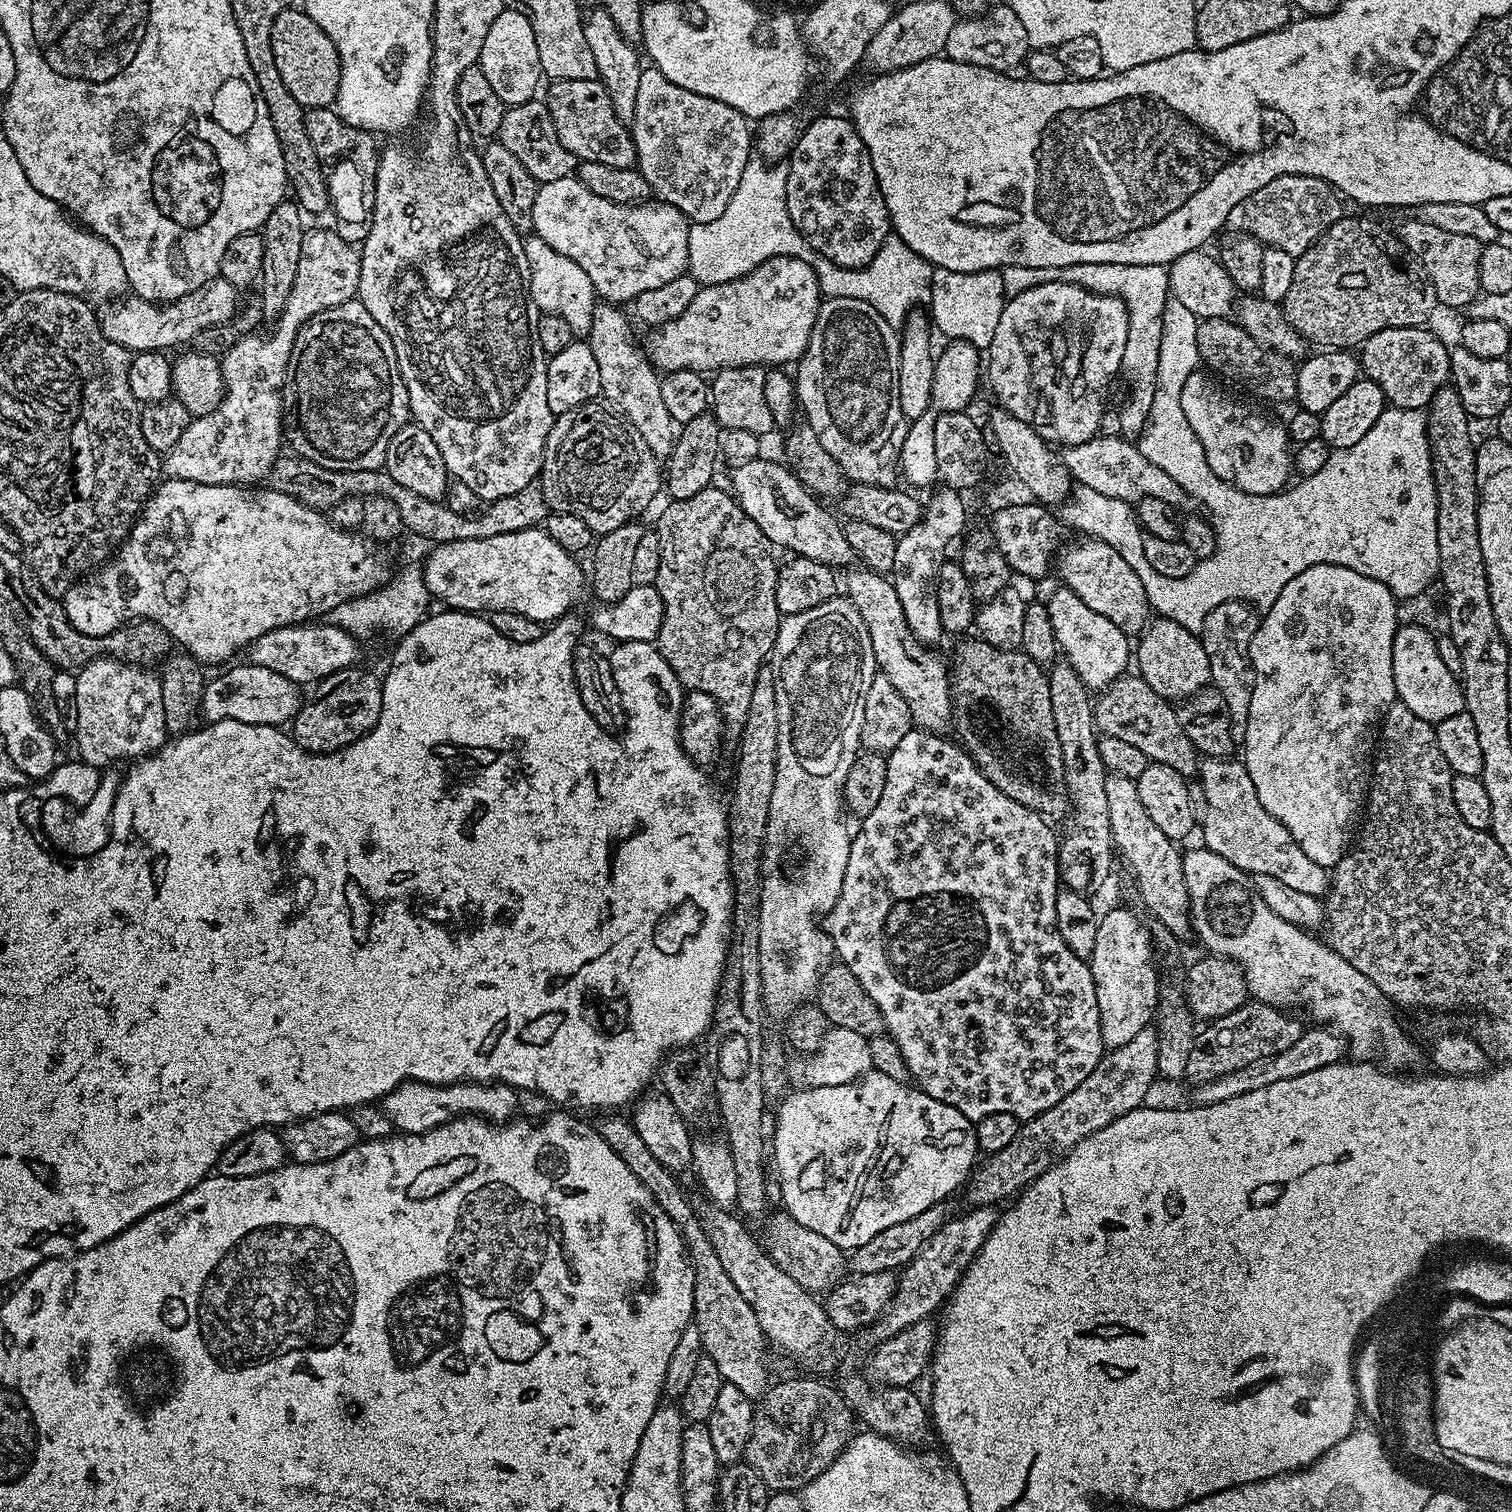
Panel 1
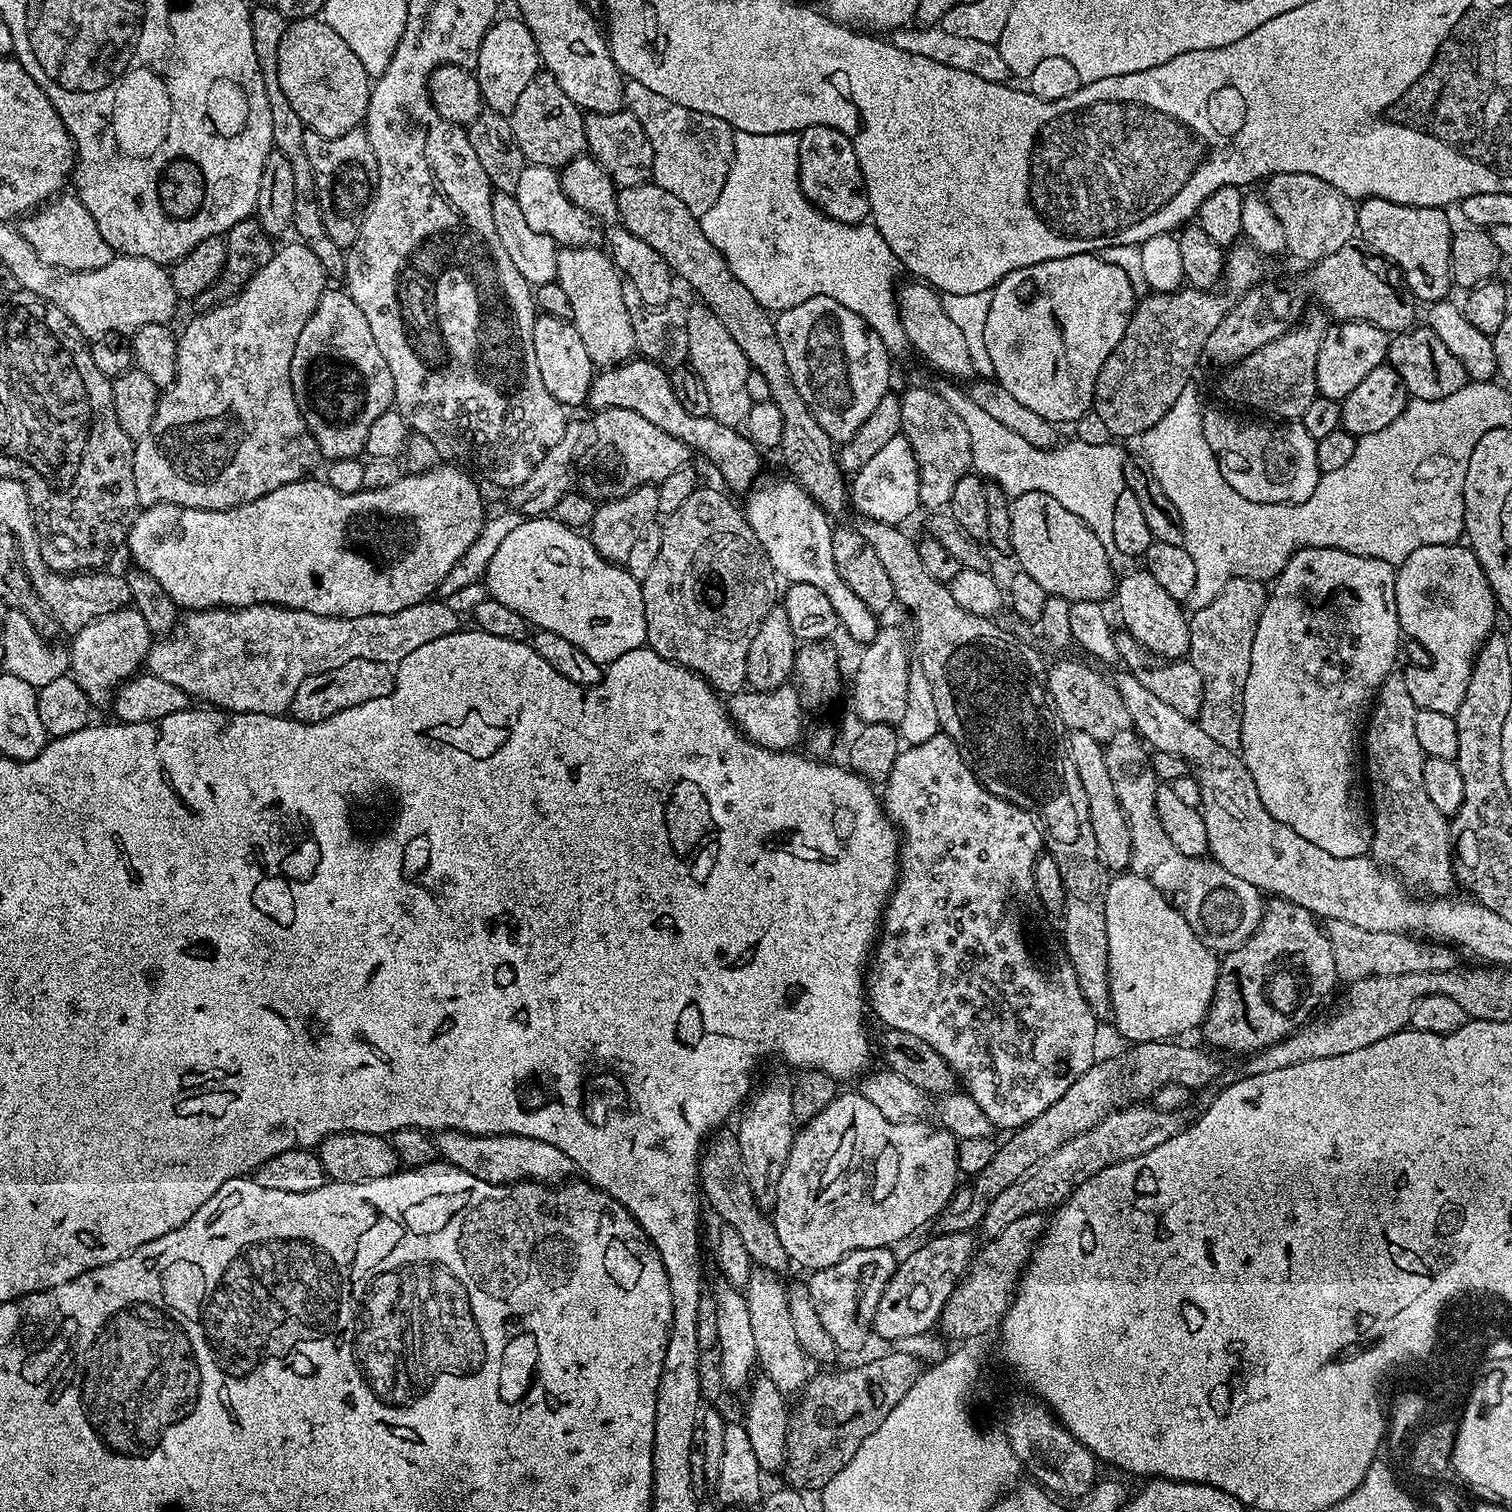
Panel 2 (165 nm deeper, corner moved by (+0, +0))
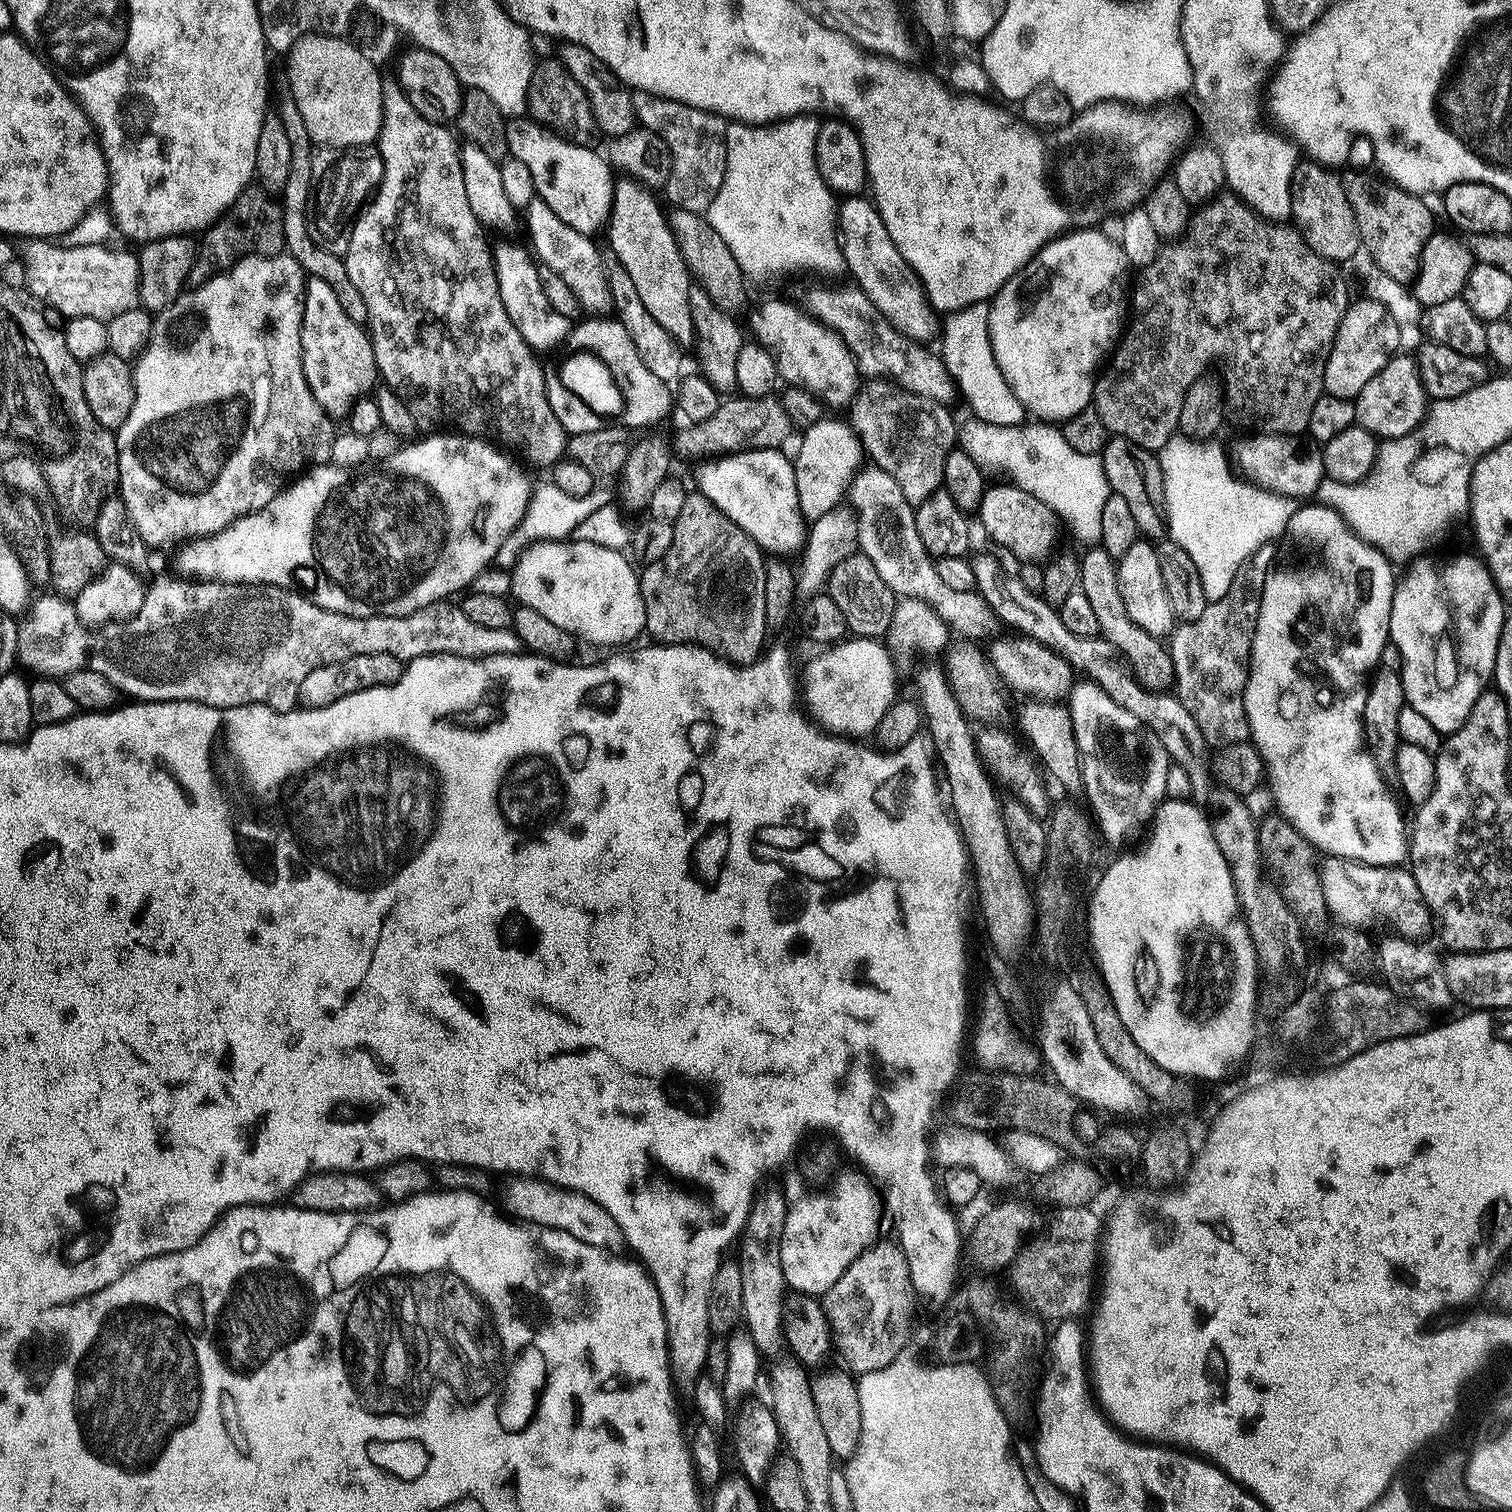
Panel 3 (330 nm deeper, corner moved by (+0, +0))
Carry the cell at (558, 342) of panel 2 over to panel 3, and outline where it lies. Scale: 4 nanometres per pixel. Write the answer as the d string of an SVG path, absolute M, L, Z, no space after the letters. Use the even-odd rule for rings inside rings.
M500 244L491 249L492 263L496 268L498 290L502 296L502 306L506 306L506 314L510 314L510 322L522 334L522 338L537 353L552 348L555 344L563 345L570 331L569 317L558 314L550 302L546 302L546 294L542 294L540 268L533 253L520 244Z

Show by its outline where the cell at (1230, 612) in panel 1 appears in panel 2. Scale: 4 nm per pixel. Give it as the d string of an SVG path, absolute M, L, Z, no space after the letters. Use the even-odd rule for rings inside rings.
M1239 576L1226 586L1210 602L1210 606L1202 606L1191 613L1188 629L1190 630L1190 646L1187 659L1192 661L1194 670L1202 674L1202 706L1198 723L1202 730L1206 730L1209 738L1214 738L1218 746L1226 746L1226 750L1236 752L1242 742L1242 710L1244 709L1244 691L1246 690L1246 678L1250 674L1250 654L1254 634L1258 626L1258 618L1262 618L1264 604L1268 600L1268 592L1261 581L1253 580L1251 576Z

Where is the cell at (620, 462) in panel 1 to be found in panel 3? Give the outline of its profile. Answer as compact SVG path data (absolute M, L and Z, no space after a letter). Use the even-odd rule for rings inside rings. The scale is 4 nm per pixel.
M733 395L733 400L725 399L706 418L706 422L698 422L684 426L680 432L680 448L686 455L700 456L696 458L715 458L730 452L742 452L745 448L779 448L785 447L788 435L794 432L791 417L785 408L785 401L775 395L741 396Z

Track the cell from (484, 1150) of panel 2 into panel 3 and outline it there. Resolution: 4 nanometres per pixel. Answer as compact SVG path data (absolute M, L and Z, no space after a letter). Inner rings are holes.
M512 1178L508 1184L508 1193L504 1196L504 1204L508 1207L507 1215L520 1222L546 1226L554 1230L562 1230L566 1234L574 1234L578 1242L586 1242L586 1246L598 1246L598 1250L606 1250L613 1254L625 1251L622 1226L581 1192L571 1192L568 1188L557 1188L539 1178Z

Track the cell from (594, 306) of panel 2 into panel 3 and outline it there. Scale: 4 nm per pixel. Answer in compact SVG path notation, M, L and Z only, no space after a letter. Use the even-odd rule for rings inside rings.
M539 198L529 201L526 215L528 215L528 236L532 239L530 248L535 259L543 267L554 270L562 278L566 278L566 286L574 290L585 313L607 313L604 311L609 311L611 303L610 280L609 277L604 277L604 268L600 265L600 252L592 245L593 237L579 233L578 230L566 225L550 210L546 202Z

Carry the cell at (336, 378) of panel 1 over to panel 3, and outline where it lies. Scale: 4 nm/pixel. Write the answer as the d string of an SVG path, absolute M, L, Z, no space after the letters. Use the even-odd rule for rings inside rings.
M307 277L300 341L302 366L314 398L329 416L347 417L352 401L373 391L378 380L376 359L369 333L361 325L350 322L334 290L330 290L322 278Z

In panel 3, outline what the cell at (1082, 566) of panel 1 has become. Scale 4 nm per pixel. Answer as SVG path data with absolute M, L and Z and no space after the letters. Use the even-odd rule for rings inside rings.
M1005 482L997 488L985 487L980 502L978 517L984 532L993 545L1012 552L1020 562L1040 562L1052 546L1056 536L1057 517L1046 505L1030 493L1022 491L1012 482Z

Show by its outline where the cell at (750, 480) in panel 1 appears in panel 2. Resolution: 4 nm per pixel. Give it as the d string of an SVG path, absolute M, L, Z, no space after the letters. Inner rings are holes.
M633 358L623 364L603 369L593 379L587 403L593 404L593 409L596 410L601 408L638 410L642 418L654 422L654 426L666 430L666 434L674 434L674 438L678 438L678 442L691 448L693 453L700 455L701 452L710 463L716 464L721 478L729 484L727 487L733 493L747 493L757 483L756 475L760 472L761 449L753 444L743 431L726 426L712 416L686 414L686 410L682 410L682 402L674 398L669 373L659 364L643 358Z

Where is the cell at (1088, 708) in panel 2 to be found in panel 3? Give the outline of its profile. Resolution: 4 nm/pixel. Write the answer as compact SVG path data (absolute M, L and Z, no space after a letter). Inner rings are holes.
M1023 634L1000 636L986 649L988 663L999 683L1005 689L1013 688L1021 692L1024 698L1059 701L1072 691L1074 669L1068 661L1062 659L1057 652L1052 652L1044 644Z

